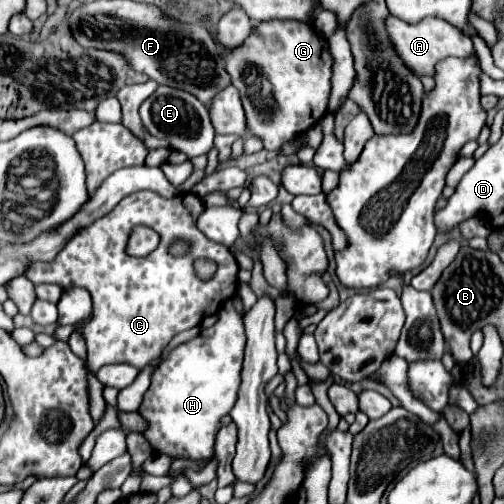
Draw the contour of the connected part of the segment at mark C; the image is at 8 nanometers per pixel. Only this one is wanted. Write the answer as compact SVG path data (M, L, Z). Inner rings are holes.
M141 190L123 198L109 214L77 230L57 258L49 262L31 262L27 266L23 276L33 284L59 284L62 289L79 286L91 292L93 311L90 321L75 331L83 335L87 344L87 362L93 372L105 364L117 362L131 366L149 364L161 356L173 336L199 326L209 310L211 316L217 314L221 306L235 296L239 264L229 248L211 242L201 234L197 228L201 210L205 210L205 206L193 192L161 198L161 194ZM135 226L149 226L161 236L159 246L143 258L125 252ZM177 236L191 240L193 246L187 256L171 256L167 252ZM83 238L93 238L93 246ZM199 258L217 264L217 270L209 280L201 280L195 272L195 260Z

